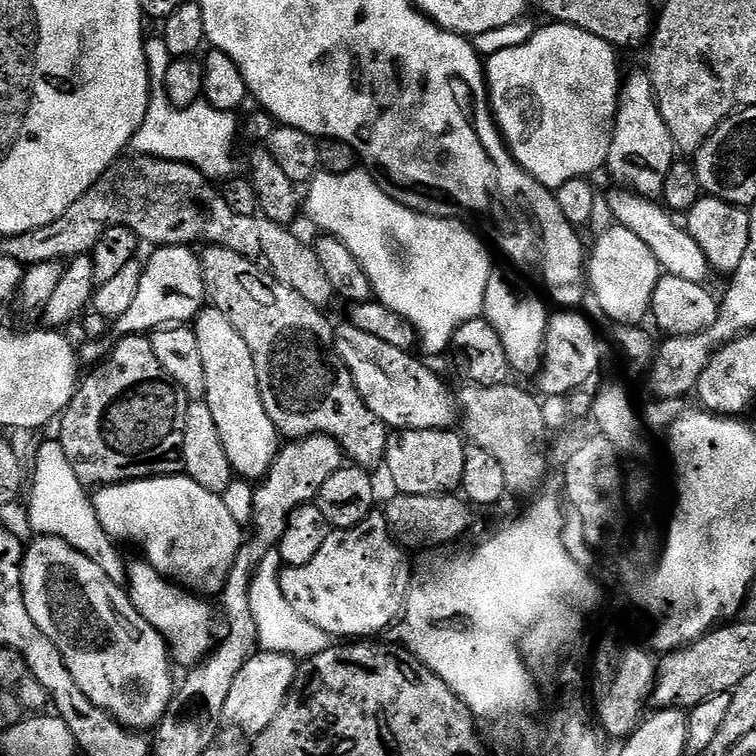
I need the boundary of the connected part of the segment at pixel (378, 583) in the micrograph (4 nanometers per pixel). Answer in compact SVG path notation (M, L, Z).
M373 510L370 515L362 521L358 526L353 528L338 528L329 531L326 542L322 542L322 547L318 549L318 554L314 554L314 558L310 562L306 562L306 566L298 566L297 568L285 567L284 573L278 576L280 585L280 595L286 598L286 602L290 602L290 610L294 610L294 614L301 622L316 626L318 630L324 632L325 637L332 636L368 636L364 638L372 638L375 632L387 633L399 621L403 610L404 603L408 597L408 588L412 584L413 561L408 561L409 553L398 543L395 536L392 535L392 529L388 526L387 515L383 511Z

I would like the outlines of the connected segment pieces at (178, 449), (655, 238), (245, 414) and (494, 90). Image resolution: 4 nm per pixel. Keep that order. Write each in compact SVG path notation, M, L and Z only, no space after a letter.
M147 335L126 336L117 339L112 345L112 352L107 359L98 363L91 369L88 377L79 381L76 393L72 395L72 401L68 403L62 415L59 417L60 433L58 439L62 450L66 450L66 458L70 458L70 466L74 466L74 474L89 489L95 490L104 487L105 484L125 484L131 480L151 480L154 476L179 476L184 472L184 435L186 434L186 410L189 406L188 395L177 386L172 379L162 370L162 362L154 358L154 346Z
M615 190L608 196L608 208L612 211L612 216L617 225L642 238L646 246L650 246L650 251L654 253L654 258L658 258L661 273L683 278L686 282L698 282L702 285L709 283L708 276L713 275L706 254L702 254L702 246L694 242L694 238L689 232L681 232L674 228L670 222L671 212L665 210L655 199L637 196L627 190Z
M205 307L196 317L194 327L198 338L198 351L202 354L202 366L206 366L206 403L210 406L210 414L214 414L222 446L226 446L226 458L230 458L230 466L237 477L245 476L252 480L251 482L259 482L276 460L282 447L282 437L276 431L274 422L270 422L266 406L262 406L262 394L258 390L258 374L254 370L254 358L250 358L250 346L242 342L242 334L234 330L230 318L226 318L226 314L222 314L217 308Z
M555 22L545 25L545 28L537 27L526 42L491 53L486 60L486 79L492 115L509 152L526 174L542 182L542 186L555 190L562 186L562 182L570 182L579 176L591 177L591 172L599 168L601 171L607 165L616 111L620 105L622 71L616 61L617 49L602 38L578 26Z

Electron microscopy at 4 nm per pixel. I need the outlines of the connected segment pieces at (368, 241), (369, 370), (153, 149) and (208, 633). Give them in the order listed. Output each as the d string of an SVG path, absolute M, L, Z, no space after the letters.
M357 170L350 174L335 176L320 172L307 185L306 199L302 208L321 229L321 233L341 240L358 258L366 278L370 278L375 299L402 314L413 326L419 343L432 356L440 356L452 347L454 334L466 322L481 319L484 315L486 282L494 261L488 257L489 245L469 225L460 220L444 220L441 216L427 216L425 212L415 212L404 204L399 204L367 170Z
M350 322L337 323L336 352L354 378L354 386L366 406L392 430L451 429L458 420L458 404L436 372L431 372L412 352L397 350L358 330Z
M162 38L149 39L144 46L148 56L148 77L152 83L150 106L142 126L134 134L130 148L136 156L153 156L159 160L173 160L179 164L189 164L213 182L223 182L233 175L236 168L236 119L237 113L214 110L206 102L173 108L166 98L166 70L174 57L166 50Z
M137 558L133 564L131 561L127 565L126 591L133 606L138 610L138 614L163 638L168 646L171 659L179 667L181 664L181 669L196 667L208 655L210 645L213 643L212 612L214 616L214 608L213 605L211 608L204 601L207 599L169 580L161 572L154 570L154 566L150 566L143 558Z

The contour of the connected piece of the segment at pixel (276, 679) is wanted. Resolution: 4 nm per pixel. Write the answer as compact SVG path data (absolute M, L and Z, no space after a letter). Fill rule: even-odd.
M257 651L249 656L248 661L234 674L234 686L230 689L230 694L226 697L224 707L224 724L233 724L240 732L245 732L248 738L255 736L278 715L278 710L286 702L289 690L296 677L297 661L291 656L281 652Z

